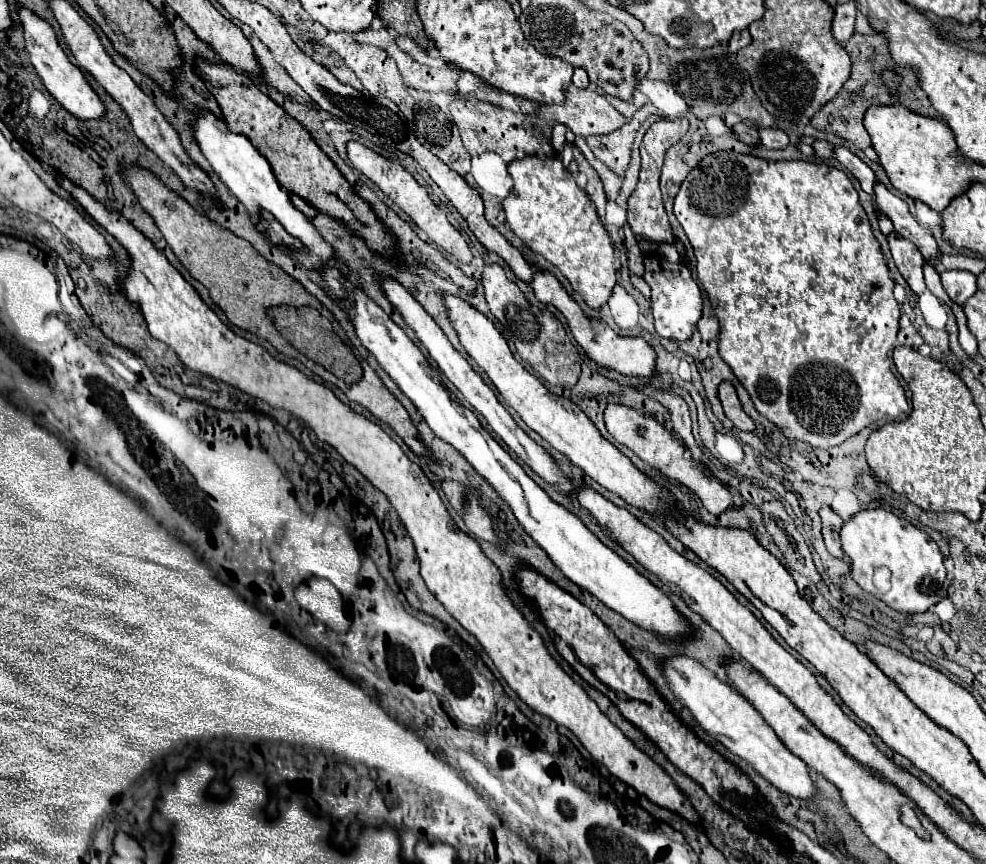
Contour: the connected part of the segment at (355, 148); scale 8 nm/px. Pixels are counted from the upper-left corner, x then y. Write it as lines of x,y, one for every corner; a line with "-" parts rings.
356,141
348,143
348,159
350,159
350,165
356,171
360,171
364,177
368,177
372,183
376,183
388,195
390,201
394,201
402,211
408,213
410,219
430,237
430,241
434,241
438,247
442,247
444,251
448,251
452,257
456,257
462,263
470,263
472,261
472,251
470,251
468,243
464,241
464,237
450,225
450,221
446,219
444,211
432,203
432,199
428,197
426,189
398,161
386,159
386,157
374,153
372,149
368,149
366,145
356,143

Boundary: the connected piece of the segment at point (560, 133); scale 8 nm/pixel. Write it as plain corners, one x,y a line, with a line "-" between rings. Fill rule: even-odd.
556,124
553,128
551,144
557,154
560,154
563,150
564,144
564,133
566,133
568,128
562,124

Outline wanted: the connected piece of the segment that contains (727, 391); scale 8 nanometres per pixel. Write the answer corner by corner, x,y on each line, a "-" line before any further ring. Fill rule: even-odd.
722,381
722,385
718,387
718,397
722,401
722,407
724,407
724,413
726,417
742,431
754,431
754,421
744,413
742,405
740,405
740,399
736,395
736,389
732,387
732,383
726,383

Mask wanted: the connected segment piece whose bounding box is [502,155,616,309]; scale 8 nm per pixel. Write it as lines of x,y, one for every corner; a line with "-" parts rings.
528,155
514,159
508,165
508,171
514,179
514,189
504,199
502,207
510,229
526,241
532,251
542,253
560,269
574,291
584,297
588,307
600,309
610,299
616,285
616,265
612,239
604,229
594,203
586,191
576,185
558,157
542,159

